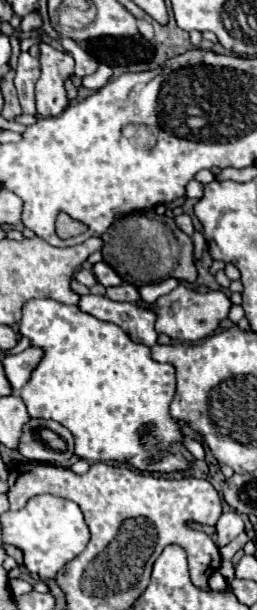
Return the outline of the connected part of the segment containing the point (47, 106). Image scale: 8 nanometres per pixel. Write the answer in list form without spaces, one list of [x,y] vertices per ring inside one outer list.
[[[40,44],[42,76],[36,82],[36,112],[38,116],[58,116],[66,106],[64,80],[74,72],[74,60],[68,52],[56,50],[50,44]]]

